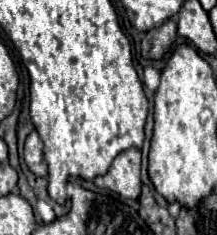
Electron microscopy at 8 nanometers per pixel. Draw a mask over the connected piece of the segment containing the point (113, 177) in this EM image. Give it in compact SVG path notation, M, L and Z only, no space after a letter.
M129 148L113 160L107 174L93 180L99 188L113 190L123 198L139 198L141 194L141 150Z

